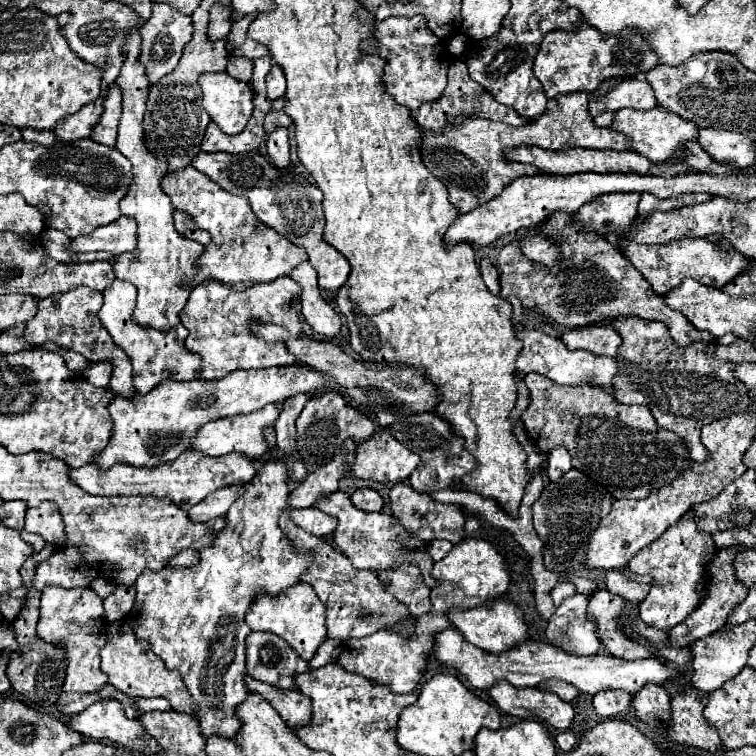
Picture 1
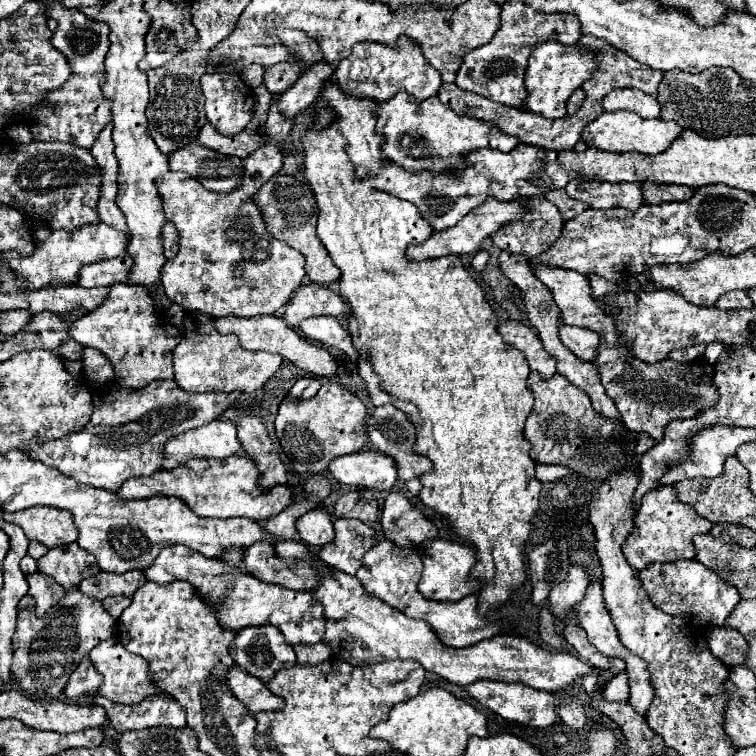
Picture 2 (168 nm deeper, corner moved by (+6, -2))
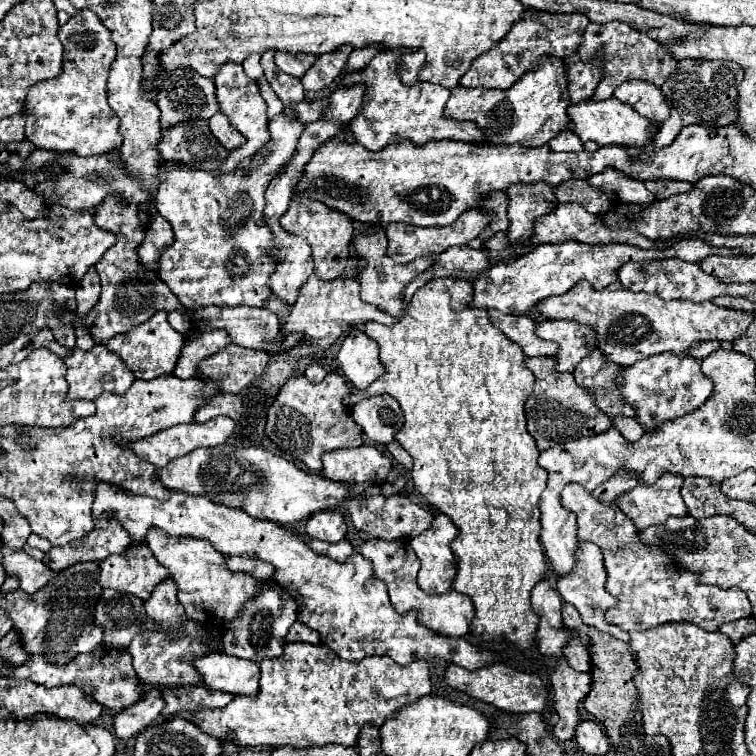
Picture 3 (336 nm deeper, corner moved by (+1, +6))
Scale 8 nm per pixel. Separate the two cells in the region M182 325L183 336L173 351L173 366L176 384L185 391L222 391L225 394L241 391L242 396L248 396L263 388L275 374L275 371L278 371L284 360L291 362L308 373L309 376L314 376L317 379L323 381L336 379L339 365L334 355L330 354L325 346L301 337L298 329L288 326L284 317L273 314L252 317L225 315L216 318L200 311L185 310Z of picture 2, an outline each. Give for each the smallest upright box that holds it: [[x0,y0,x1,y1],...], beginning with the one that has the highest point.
[[173,310,285,396],[216,315,338,381]]

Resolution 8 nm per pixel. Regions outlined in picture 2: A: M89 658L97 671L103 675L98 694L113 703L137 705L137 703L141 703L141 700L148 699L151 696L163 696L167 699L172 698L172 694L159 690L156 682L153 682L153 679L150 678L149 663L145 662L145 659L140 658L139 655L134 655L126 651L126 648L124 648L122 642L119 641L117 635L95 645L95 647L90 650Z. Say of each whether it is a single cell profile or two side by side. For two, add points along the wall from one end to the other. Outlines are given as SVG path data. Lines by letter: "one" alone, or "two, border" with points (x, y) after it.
A: one

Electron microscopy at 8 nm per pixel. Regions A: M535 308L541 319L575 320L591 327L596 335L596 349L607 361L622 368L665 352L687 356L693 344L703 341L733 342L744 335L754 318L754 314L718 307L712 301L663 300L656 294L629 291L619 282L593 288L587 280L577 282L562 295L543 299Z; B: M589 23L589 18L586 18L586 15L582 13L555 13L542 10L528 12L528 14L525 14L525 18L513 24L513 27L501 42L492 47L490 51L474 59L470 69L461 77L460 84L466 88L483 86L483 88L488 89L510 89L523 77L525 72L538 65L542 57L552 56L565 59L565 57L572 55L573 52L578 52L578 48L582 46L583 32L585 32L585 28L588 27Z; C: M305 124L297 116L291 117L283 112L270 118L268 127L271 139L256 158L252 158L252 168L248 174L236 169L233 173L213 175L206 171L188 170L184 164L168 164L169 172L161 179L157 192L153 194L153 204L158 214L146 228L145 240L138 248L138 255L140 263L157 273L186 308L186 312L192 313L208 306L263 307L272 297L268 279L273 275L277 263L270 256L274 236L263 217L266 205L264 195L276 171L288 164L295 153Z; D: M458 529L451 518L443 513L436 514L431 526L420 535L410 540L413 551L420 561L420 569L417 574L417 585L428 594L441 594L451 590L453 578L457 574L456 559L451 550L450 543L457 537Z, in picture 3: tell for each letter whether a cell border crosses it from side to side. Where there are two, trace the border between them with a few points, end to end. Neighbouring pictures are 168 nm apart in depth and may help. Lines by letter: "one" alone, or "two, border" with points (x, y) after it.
A: one
B: one
C: two, border (158, 214), (170, 224), (173, 240), (159, 255), (156, 262), (157, 272)
D: one

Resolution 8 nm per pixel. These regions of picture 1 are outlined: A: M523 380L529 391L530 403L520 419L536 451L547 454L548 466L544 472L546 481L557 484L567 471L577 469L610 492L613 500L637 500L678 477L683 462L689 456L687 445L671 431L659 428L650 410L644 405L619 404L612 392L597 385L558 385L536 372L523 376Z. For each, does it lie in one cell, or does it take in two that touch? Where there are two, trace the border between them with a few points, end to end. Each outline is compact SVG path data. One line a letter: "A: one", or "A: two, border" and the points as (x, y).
A: two, border (546, 453), (557, 446), (561, 446), (570, 456), (570, 464), (573, 468)

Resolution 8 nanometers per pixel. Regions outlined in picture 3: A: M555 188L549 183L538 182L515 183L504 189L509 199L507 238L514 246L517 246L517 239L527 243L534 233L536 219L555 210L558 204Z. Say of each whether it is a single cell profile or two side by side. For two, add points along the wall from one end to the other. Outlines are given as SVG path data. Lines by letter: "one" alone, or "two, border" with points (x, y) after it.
A: one

